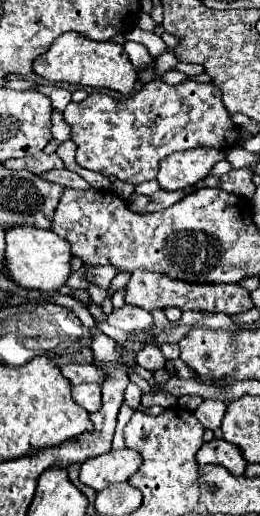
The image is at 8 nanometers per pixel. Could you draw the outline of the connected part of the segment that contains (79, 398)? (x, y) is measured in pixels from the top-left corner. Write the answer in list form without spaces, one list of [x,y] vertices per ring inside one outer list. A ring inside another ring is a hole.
[[[74,385],[72,397],[78,405],[86,407],[86,411],[90,413],[100,409],[100,385]]]

